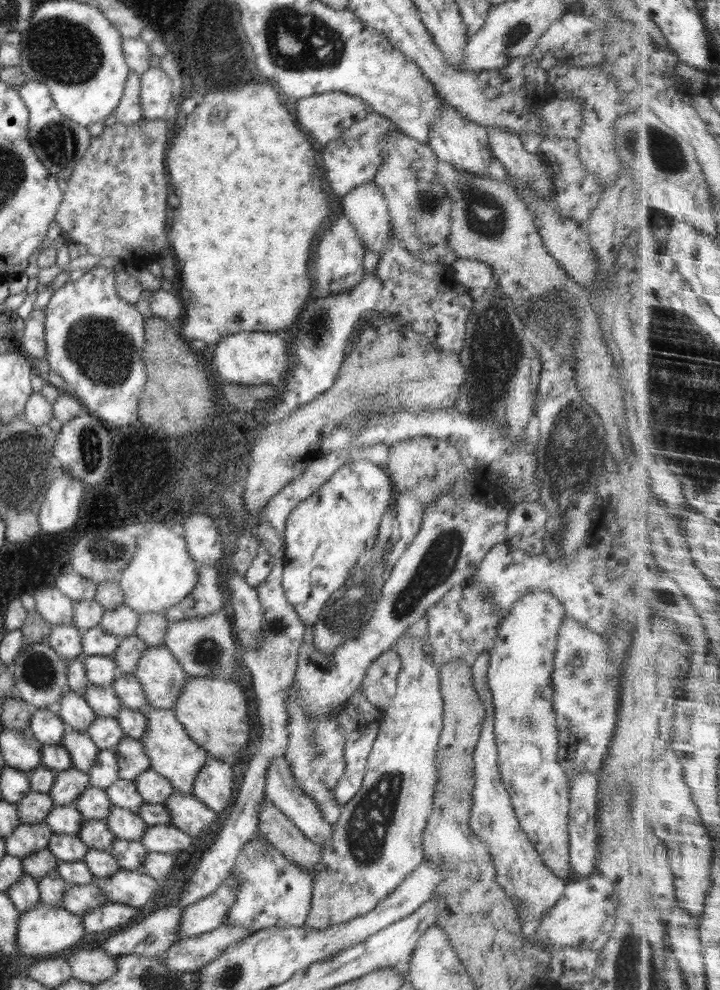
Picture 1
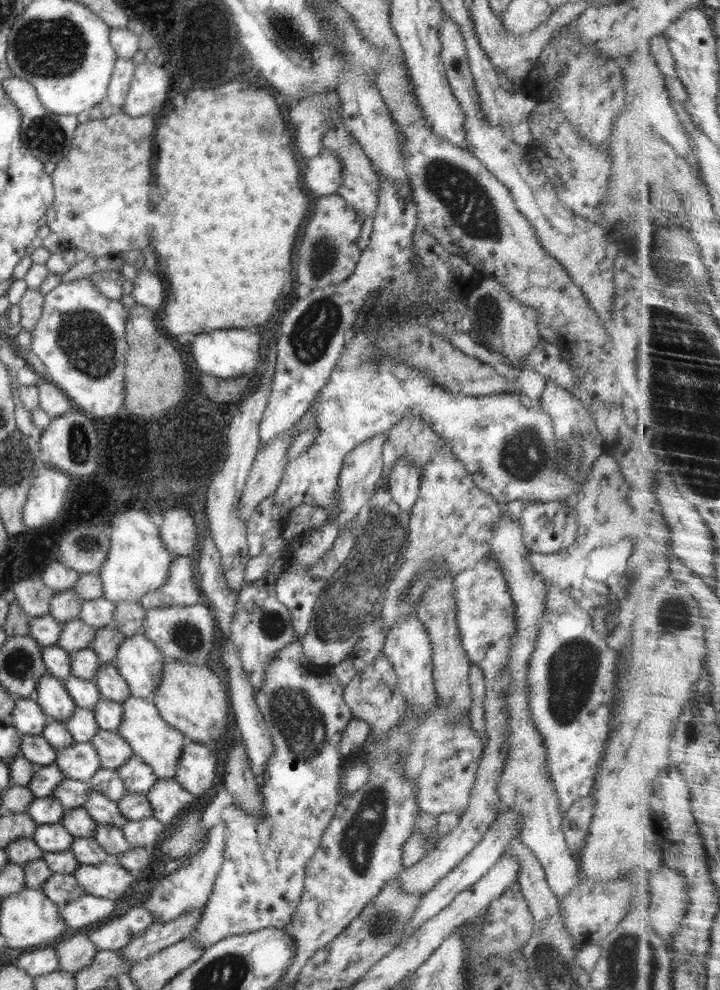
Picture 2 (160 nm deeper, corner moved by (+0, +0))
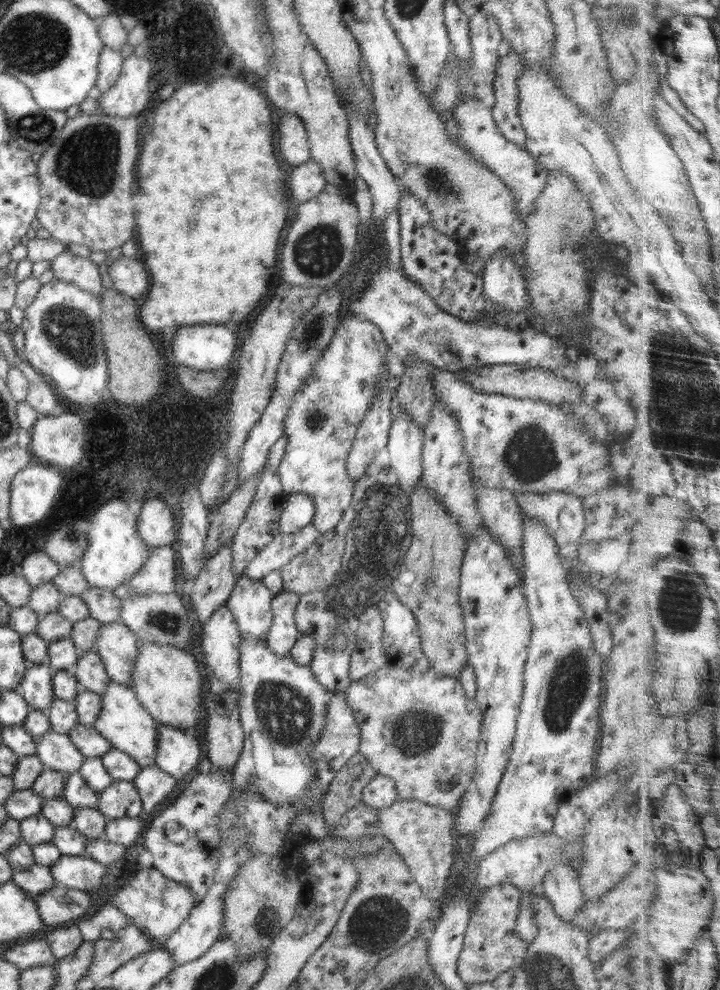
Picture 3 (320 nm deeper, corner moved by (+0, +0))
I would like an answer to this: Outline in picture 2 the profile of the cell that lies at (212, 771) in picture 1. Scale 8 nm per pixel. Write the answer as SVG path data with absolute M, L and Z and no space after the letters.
M186 740L177 764L176 782L195 797L211 796L212 786L218 787L214 785L218 778L218 762L216 752L208 744Z

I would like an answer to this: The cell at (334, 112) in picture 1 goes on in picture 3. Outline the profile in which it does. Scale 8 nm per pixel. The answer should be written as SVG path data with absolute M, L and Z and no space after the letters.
M292 114L282 116L277 122L278 152L286 164L298 166L310 158L308 133L300 117Z

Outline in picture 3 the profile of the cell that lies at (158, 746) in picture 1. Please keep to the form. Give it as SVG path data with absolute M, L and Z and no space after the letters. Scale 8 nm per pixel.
M110 682L108 688L101 694L102 706L93 727L102 735L114 749L125 752L142 767L155 765L157 742L159 739L159 723L154 720L143 704L136 698L136 693L130 686Z

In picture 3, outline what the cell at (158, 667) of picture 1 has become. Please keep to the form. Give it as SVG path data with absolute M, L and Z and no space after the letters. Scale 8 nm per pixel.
M121 622L102 623L92 651L100 655L106 674L113 682L131 687L134 661L141 642L142 640Z

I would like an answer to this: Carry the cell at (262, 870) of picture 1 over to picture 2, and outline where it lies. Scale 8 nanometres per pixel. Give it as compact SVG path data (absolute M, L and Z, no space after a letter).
M292 641L283 646L267 664L266 682L262 692L255 694L257 707L268 724L275 753L267 762L263 779L258 786L263 798L264 820L256 820L234 803L220 813L220 823L226 825L224 860L221 871L208 897L199 921L190 935L200 948L210 948L215 942L229 936L248 934L261 928L282 929L299 905L306 866L318 850L324 831L328 829L337 812L342 796L339 796L341 764L345 760L340 754L339 744L347 724L353 717L350 707L344 702L343 690L330 668L314 666L303 653L301 641Z

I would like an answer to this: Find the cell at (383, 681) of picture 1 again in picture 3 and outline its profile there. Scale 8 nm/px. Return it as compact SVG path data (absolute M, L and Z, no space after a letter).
M390 664L380 668L380 670L366 676L361 680L351 681L350 686L344 691L346 700L351 706L351 711L355 716L355 721L360 729L360 744L359 751L365 756L365 759L370 763L370 766L382 776L389 776L397 788L397 794L402 799L419 800L421 803L429 804L430 806L442 807L446 812L455 813L462 795L466 792L467 786L472 780L472 775L475 771L475 758L478 750L478 743L481 739L483 716L480 712L480 707L475 699L469 699L466 696L465 690L461 686L459 680L448 678L448 676L438 676L436 671L432 669L424 674L418 674L418 700L406 700L410 696L410 690L414 690L414 684L410 680L410 674L404 672L403 669L393 667Z

